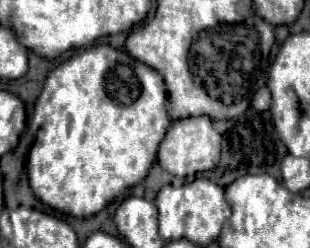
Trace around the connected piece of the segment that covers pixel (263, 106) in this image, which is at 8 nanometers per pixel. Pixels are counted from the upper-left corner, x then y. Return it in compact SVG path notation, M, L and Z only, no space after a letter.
M262 86L254 98L252 98L252 106L258 110L258 112L264 112L270 108L270 90L266 86Z

